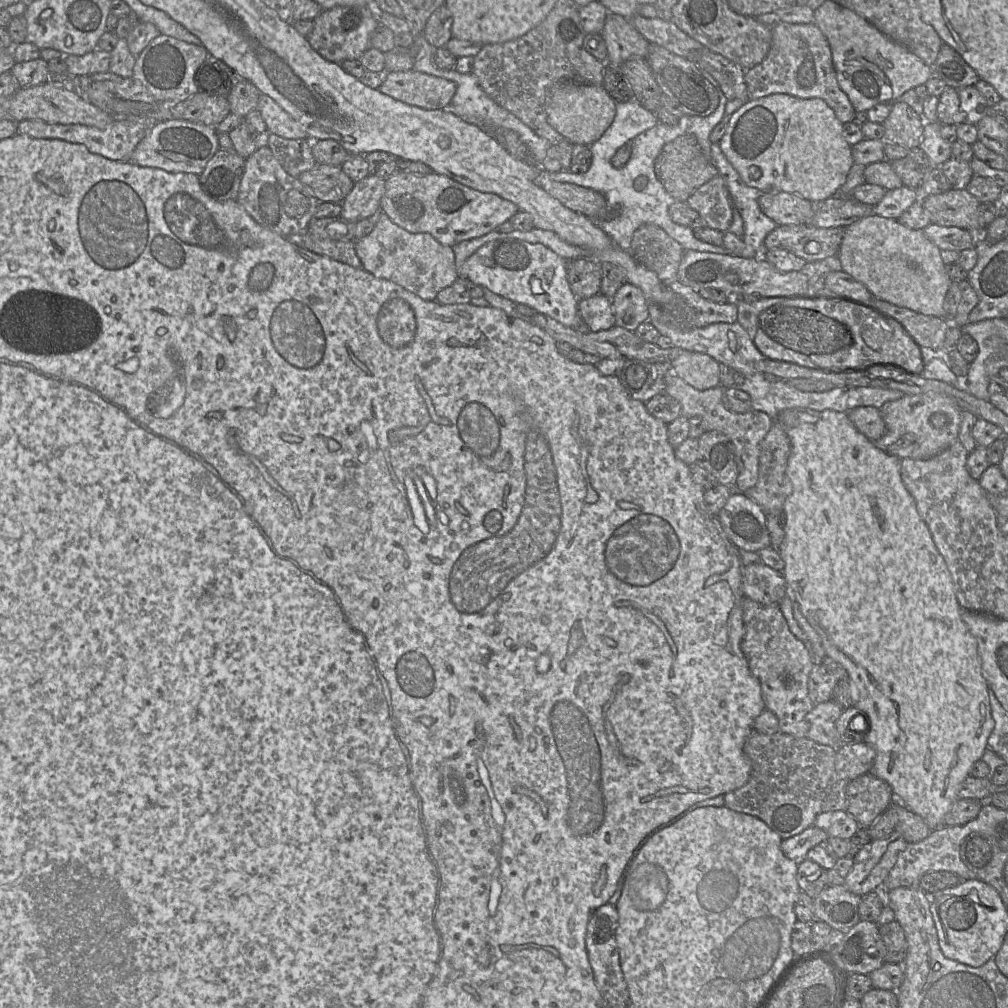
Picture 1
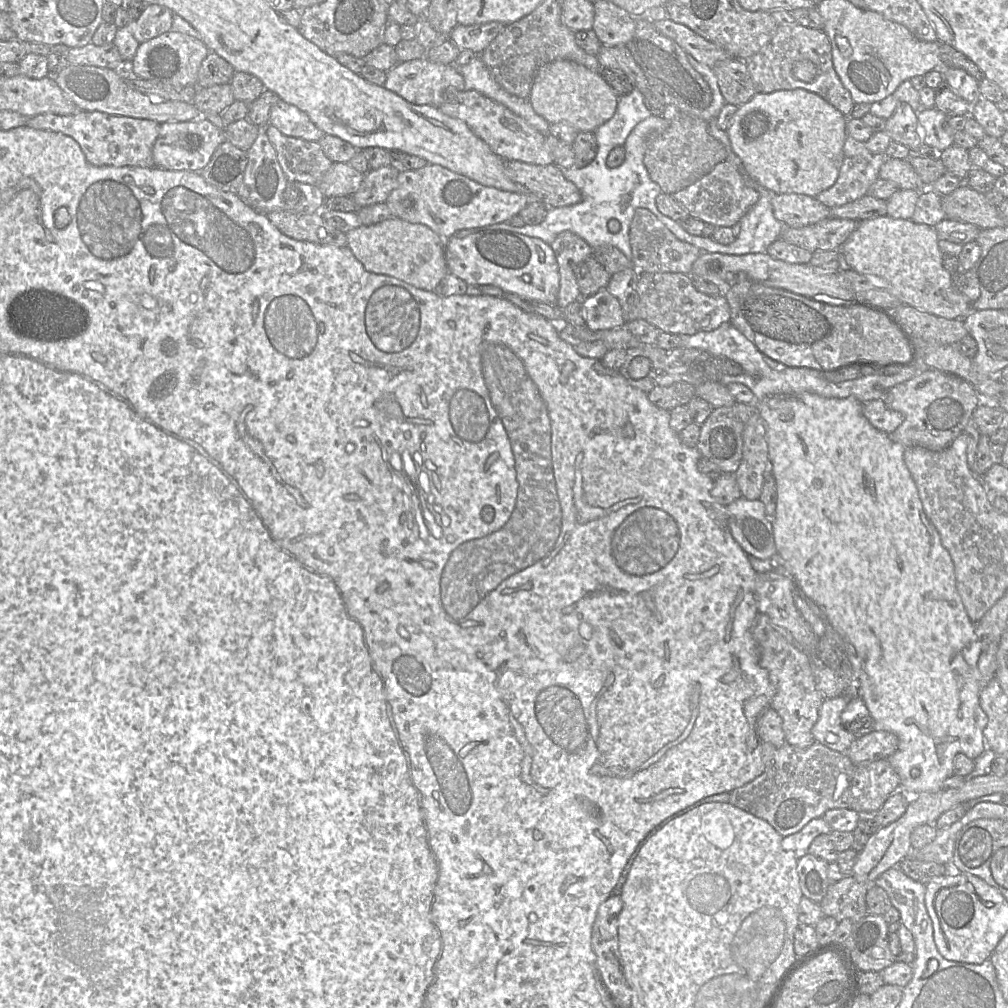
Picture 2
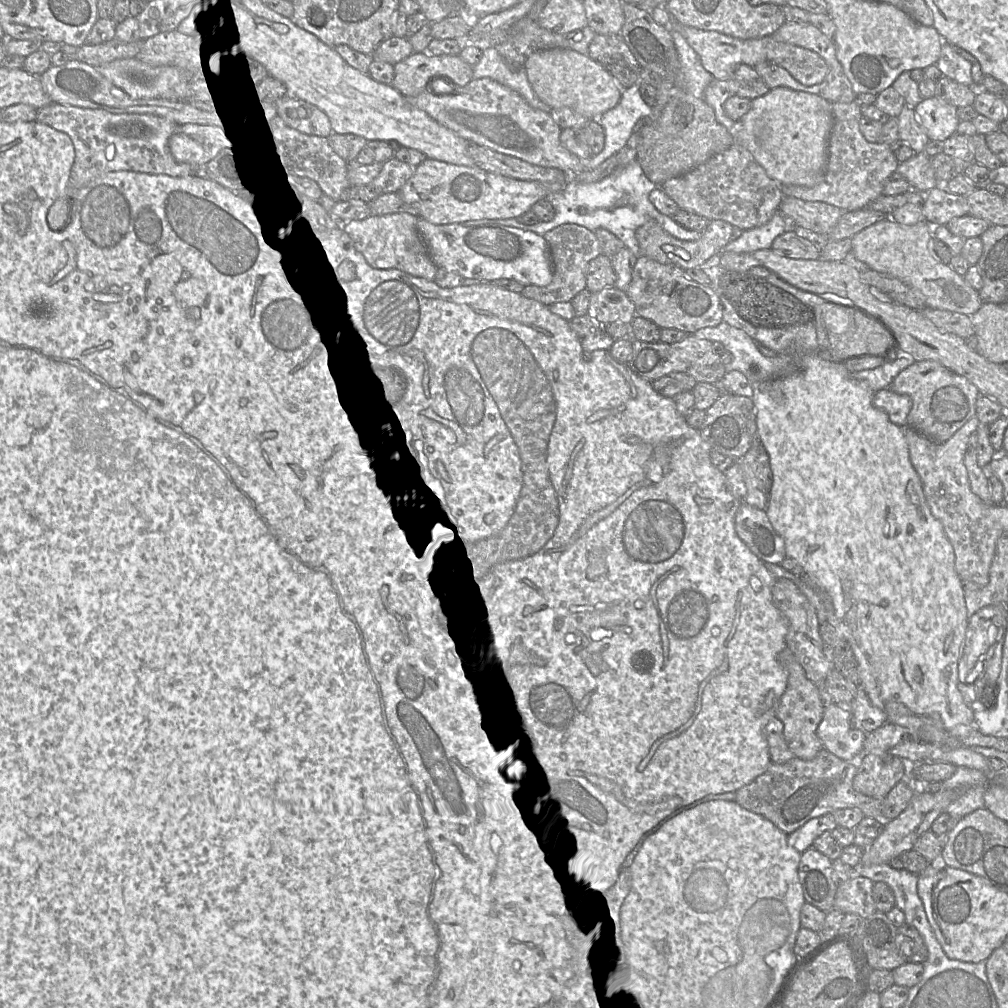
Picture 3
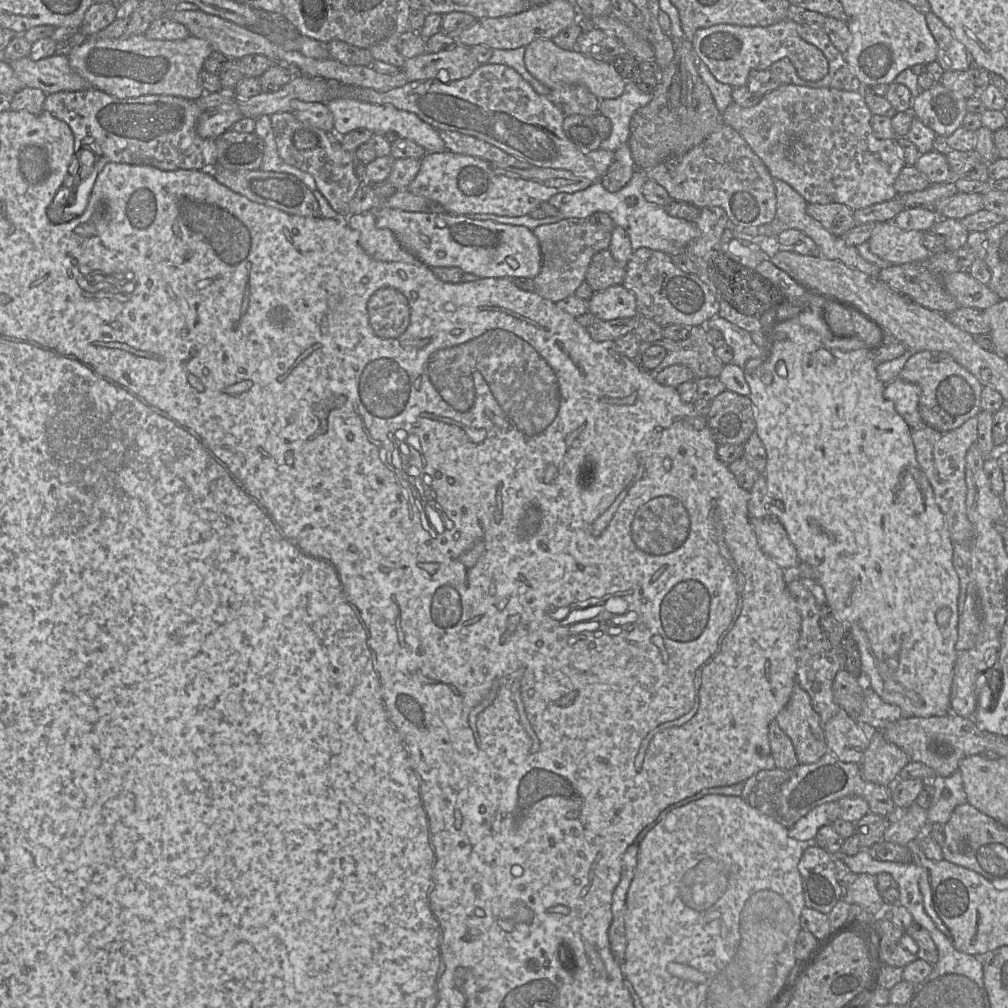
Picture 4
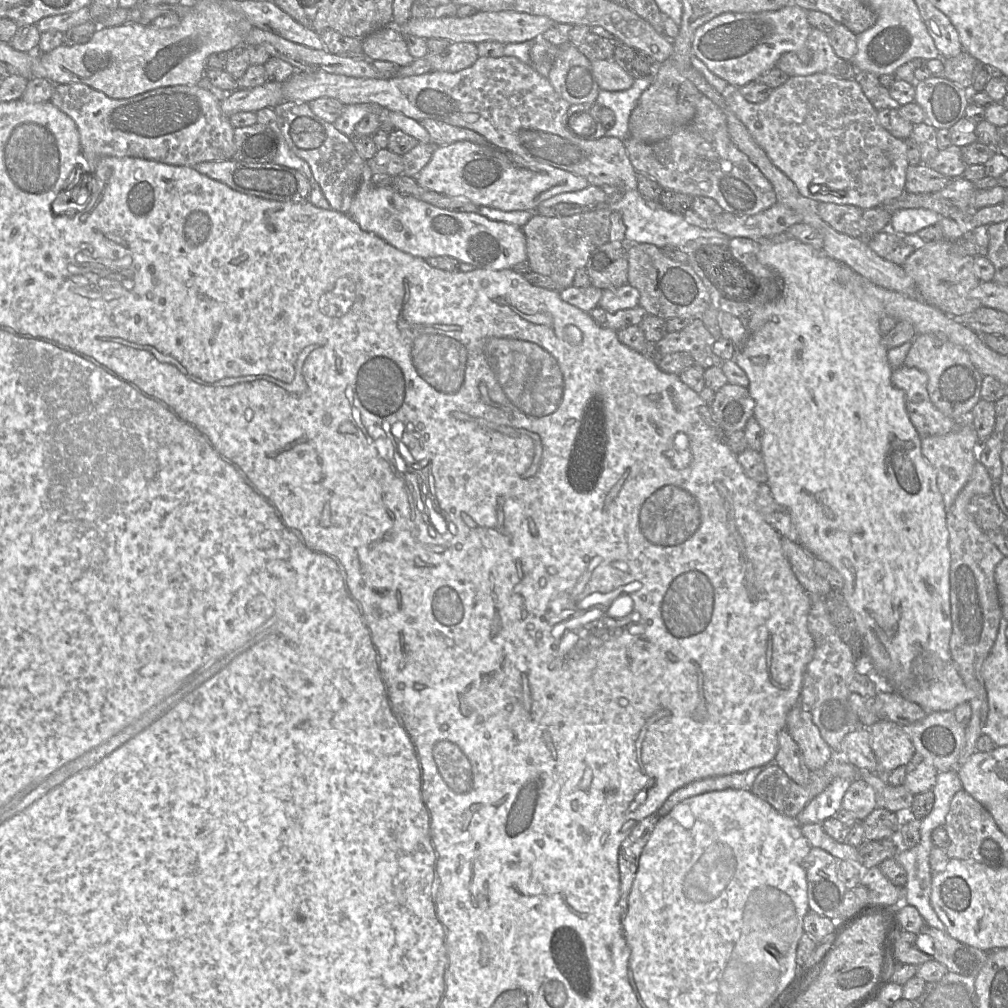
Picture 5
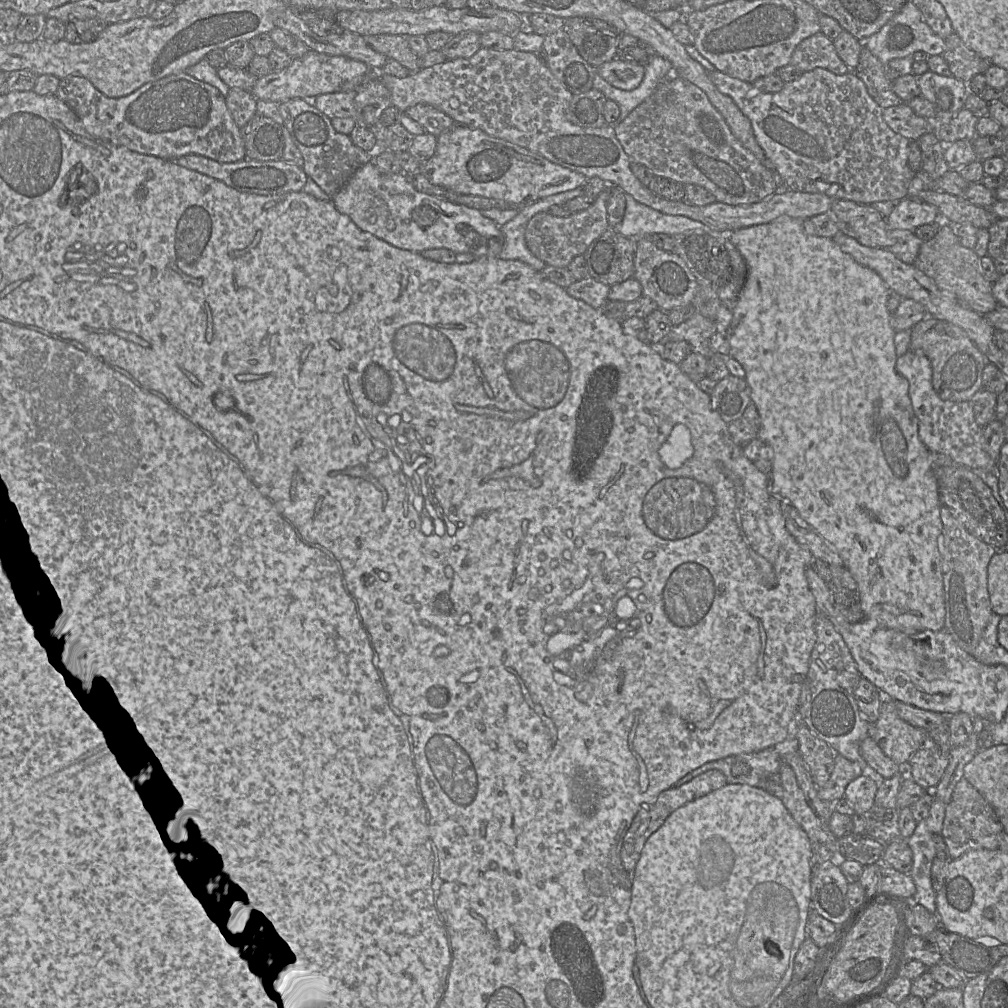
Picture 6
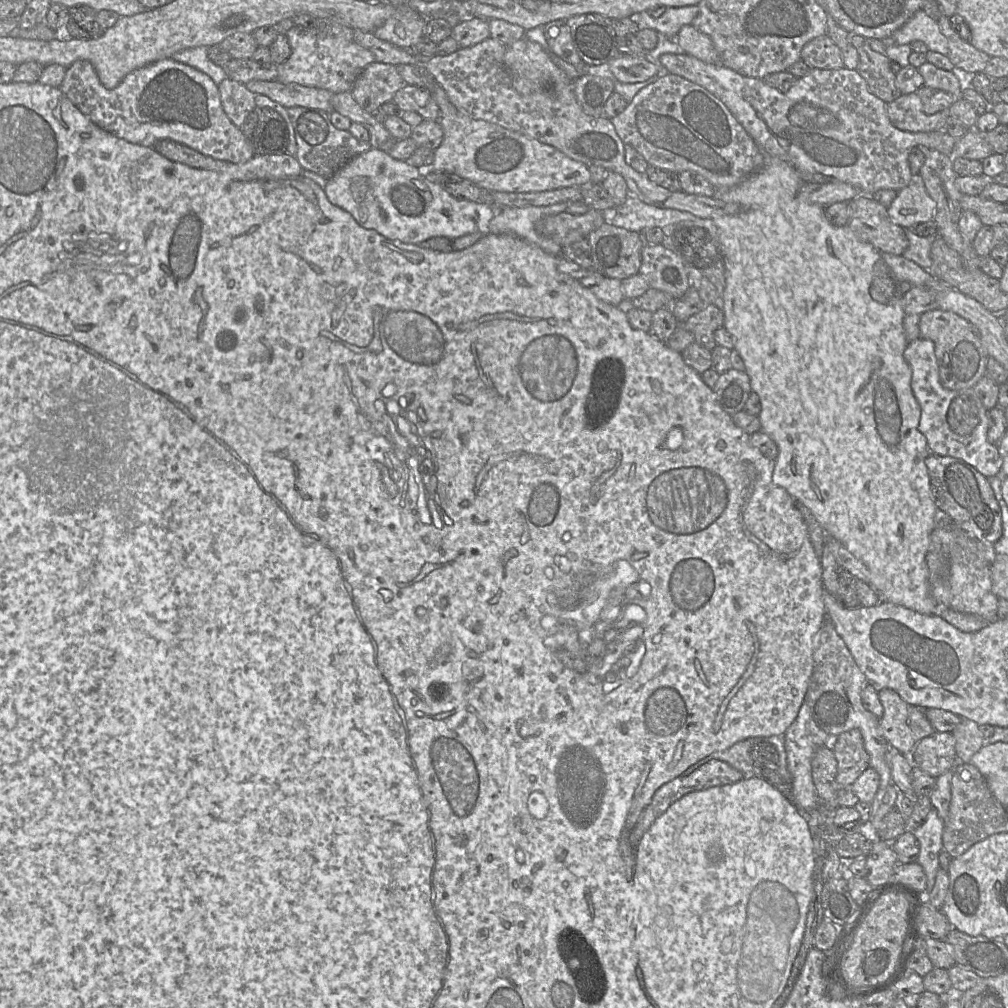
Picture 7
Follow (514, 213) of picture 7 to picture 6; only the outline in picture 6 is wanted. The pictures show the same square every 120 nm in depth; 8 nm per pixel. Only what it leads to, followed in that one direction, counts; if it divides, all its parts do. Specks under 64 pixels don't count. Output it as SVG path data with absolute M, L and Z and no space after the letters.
M523 207L513 219L500 226L504 245L498 257L503 260L521 261L539 272L548 265L531 253L525 240L526 226L536 214L538 212L527 213L527 207Z

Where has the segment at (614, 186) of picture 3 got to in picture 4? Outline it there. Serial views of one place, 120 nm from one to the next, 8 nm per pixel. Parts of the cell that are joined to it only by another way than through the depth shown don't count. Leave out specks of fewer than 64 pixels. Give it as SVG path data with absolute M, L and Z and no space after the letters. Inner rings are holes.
M636 169L631 180L619 191L609 192L601 184L596 181L588 188L574 193L558 193L552 196L547 202L556 208L559 213L556 216L544 219L534 219L530 215L519 217L497 216L495 214L475 213L465 215L471 219L492 220L496 223L510 224L516 226L525 226L531 231L543 224L556 223L566 218L586 218L594 212L604 212L610 216L615 226L622 227L629 235L633 250L639 248L649 248L672 256L682 253L686 245L698 236L698 228L695 223L688 222L684 219L670 216L664 208L646 201L642 194L644 183L648 180L645 172ZM627 197L636 198L636 205L629 207L626 204Z

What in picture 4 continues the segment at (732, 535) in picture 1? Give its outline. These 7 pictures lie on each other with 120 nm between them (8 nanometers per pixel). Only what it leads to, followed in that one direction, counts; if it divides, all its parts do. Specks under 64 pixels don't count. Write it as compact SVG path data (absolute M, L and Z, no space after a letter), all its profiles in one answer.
M750 517L751 525L762 552L782 570L796 568L802 562L784 526L773 517Z

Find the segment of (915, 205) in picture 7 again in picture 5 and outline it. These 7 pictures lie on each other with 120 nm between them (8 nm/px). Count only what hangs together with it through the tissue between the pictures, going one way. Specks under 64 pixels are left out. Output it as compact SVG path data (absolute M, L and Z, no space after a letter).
M924 208L901 209L892 213L889 229L898 235L913 236L921 229L933 226L942 217Z

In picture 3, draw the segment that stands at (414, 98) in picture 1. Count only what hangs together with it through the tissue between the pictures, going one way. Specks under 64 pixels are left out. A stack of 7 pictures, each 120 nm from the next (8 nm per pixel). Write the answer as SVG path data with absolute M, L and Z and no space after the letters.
M414 52L394 65L391 85L405 98L411 98L426 90L428 82L435 77L446 77L456 86L463 87L473 79L473 66L459 55L433 56Z

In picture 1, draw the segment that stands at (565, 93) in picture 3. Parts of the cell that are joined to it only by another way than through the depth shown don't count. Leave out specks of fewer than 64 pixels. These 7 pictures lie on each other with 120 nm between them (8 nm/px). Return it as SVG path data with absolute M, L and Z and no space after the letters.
M563 82L551 88L546 97L549 124L573 144L592 145L609 128L616 114L616 101L603 85Z

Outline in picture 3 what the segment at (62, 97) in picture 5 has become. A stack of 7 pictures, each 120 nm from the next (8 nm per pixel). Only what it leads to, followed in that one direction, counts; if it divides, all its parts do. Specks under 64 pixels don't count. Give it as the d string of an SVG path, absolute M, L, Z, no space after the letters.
M51 102L38 109L35 121L66 133L75 148L66 194L57 198L47 211L47 222L54 230L64 228L71 219L74 193L107 172L132 170L188 176L199 171L198 167L179 162L173 157L168 141L178 124L160 116L111 112L103 108L83 108Z

